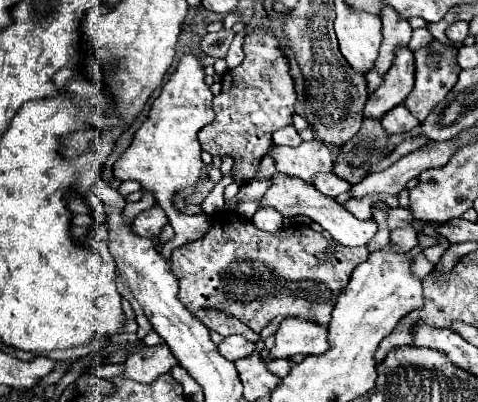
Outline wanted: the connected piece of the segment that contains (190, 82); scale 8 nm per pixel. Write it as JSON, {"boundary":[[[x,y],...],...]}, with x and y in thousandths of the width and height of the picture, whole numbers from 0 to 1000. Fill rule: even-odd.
{"boundary":[[[389,132],[351,206],[339,216],[331,246],[318,256],[314,286],[285,326],[276,361],[238,405],[238,440],[247,450],[289,450],[297,475],[318,480],[326,505],[345,525],[366,577],[364,592],[337,624],[339,639],[351,649],[366,617],[425,590],[441,567],[439,540],[381,532],[364,517],[362,490],[389,465],[410,460],[418,445],[427,405],[418,396],[423,371],[410,336],[448,296],[444,241],[444,226],[427,206],[418,152],[402,132]]]}

